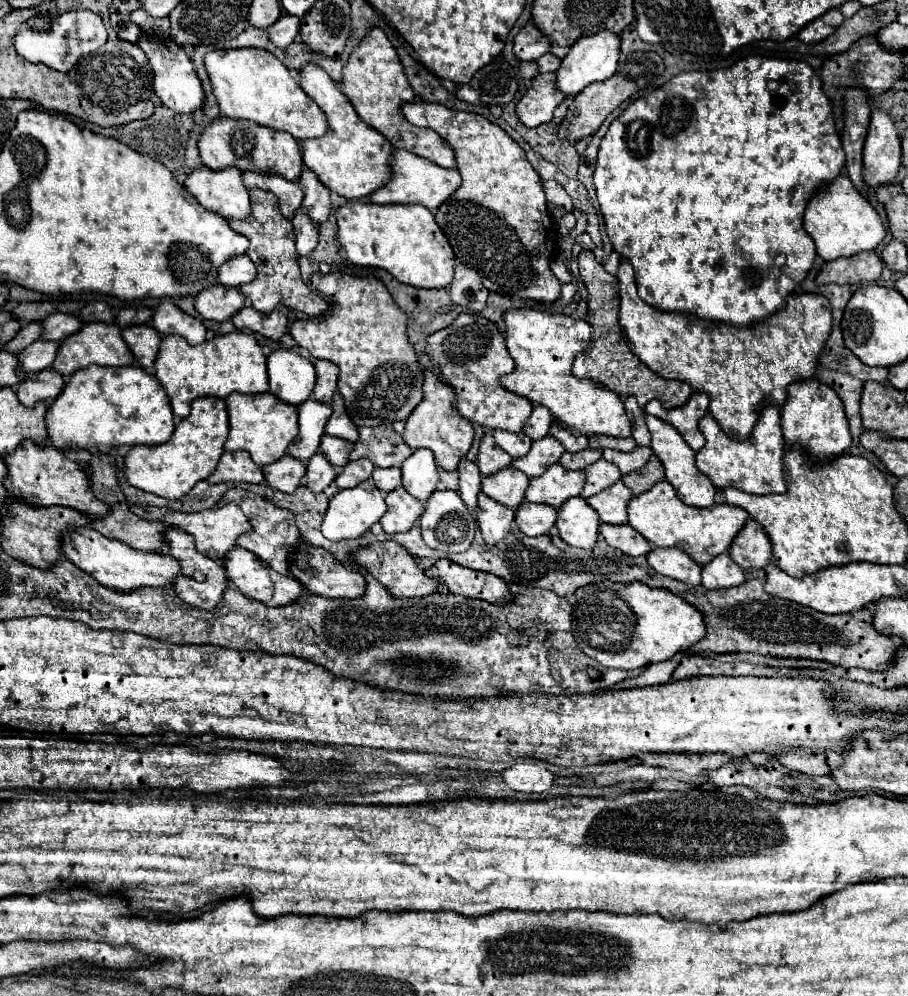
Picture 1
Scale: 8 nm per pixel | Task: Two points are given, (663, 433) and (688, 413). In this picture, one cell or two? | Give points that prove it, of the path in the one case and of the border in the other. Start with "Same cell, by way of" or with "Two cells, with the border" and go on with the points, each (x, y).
Two cells, with the border (645, 414), (659, 417), (662, 421), (666, 421), (666, 423), (675, 427), (684, 438), (684, 441), (690, 446), (690, 449), (696, 452)

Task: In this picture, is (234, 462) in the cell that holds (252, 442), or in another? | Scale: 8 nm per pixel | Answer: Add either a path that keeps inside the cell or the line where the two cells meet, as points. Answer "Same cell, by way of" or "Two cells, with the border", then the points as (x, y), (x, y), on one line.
Two cells, with the border (225, 451), (248, 451), (248, 453), (252, 456), (252, 459), (256, 462), (256, 465), (259, 465), (262, 468)

